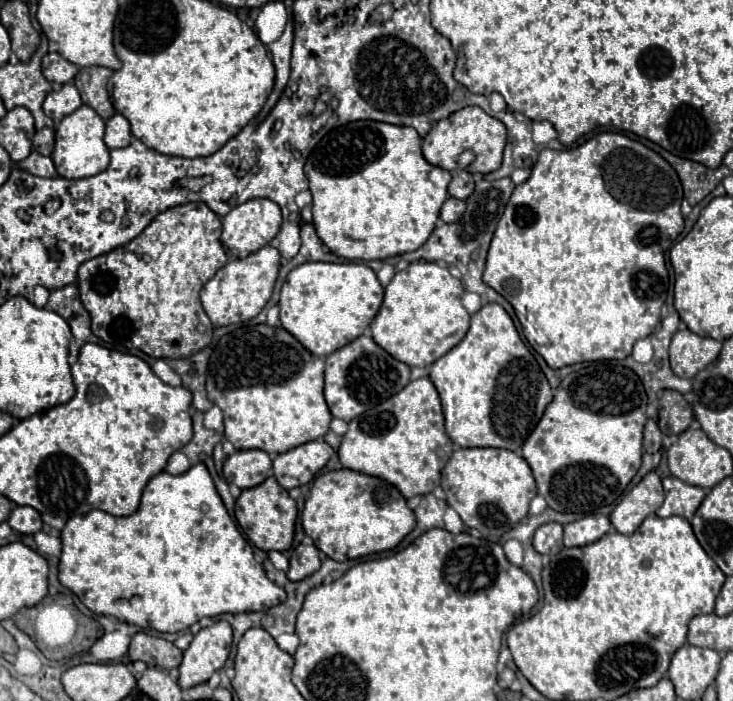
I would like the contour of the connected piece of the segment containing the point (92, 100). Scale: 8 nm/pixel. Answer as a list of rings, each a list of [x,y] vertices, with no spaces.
[[[81,67],[75,75],[75,87],[79,89],[83,103],[95,109],[105,121],[115,115],[115,107],[107,93],[107,81],[111,73],[113,71],[107,67]]]

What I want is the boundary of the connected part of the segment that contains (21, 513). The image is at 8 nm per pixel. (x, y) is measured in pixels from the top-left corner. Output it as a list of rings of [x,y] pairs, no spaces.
[[[15,507],[11,511],[7,523],[23,535],[33,535],[33,533],[41,531],[41,525],[43,525],[41,515],[33,507]]]

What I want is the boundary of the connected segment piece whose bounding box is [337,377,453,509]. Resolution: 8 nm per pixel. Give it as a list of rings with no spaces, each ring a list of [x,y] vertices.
[[[431,379],[409,381],[397,395],[353,419],[337,453],[343,467],[389,481],[405,499],[411,497],[407,505],[415,509],[421,501],[415,495],[427,495],[439,487],[441,469],[453,453],[453,441],[445,433],[439,393]]]

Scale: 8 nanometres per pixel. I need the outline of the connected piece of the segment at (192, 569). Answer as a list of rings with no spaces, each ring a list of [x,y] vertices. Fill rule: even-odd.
[[[203,463],[193,465],[181,475],[169,475],[165,471],[155,475],[143,491],[137,513],[129,517],[115,517],[99,509],[71,517],[61,531],[61,541],[61,585],[71,589],[95,615],[113,615],[119,621],[143,629],[151,627],[161,633],[177,633],[203,617],[267,611],[285,601],[285,591],[269,581],[263,565],[255,561],[251,545],[229,517]]]

